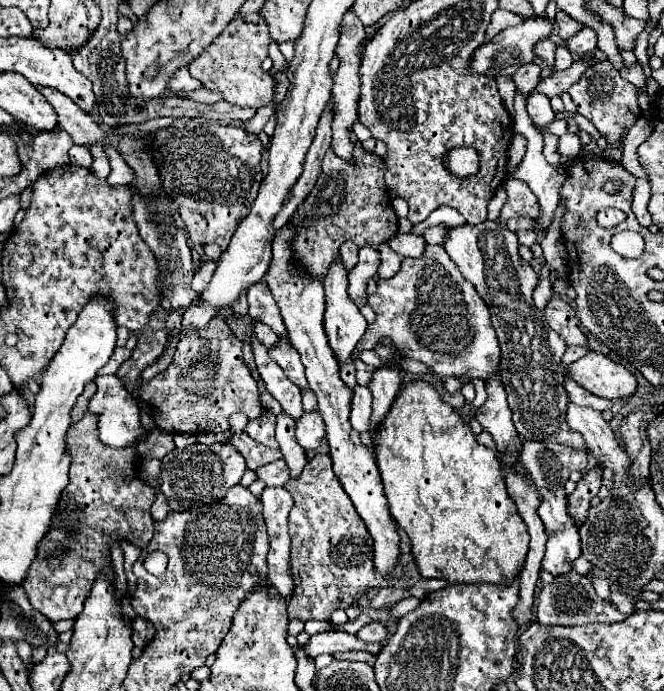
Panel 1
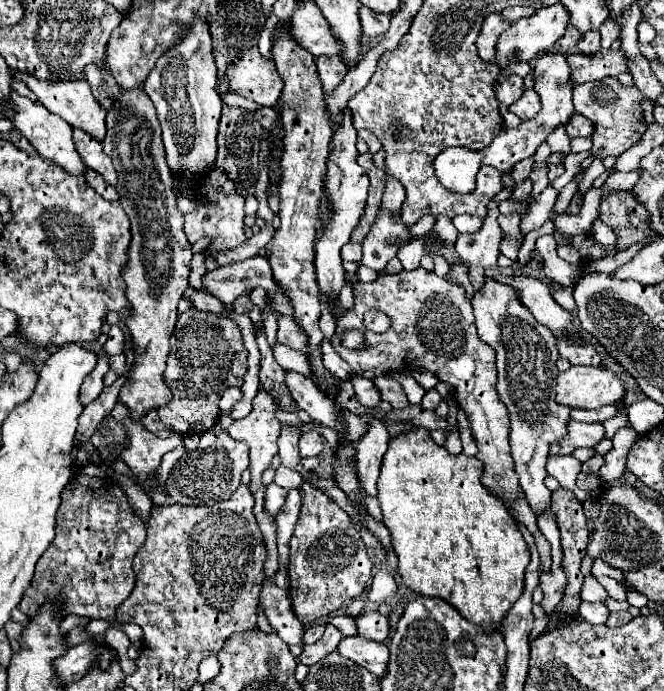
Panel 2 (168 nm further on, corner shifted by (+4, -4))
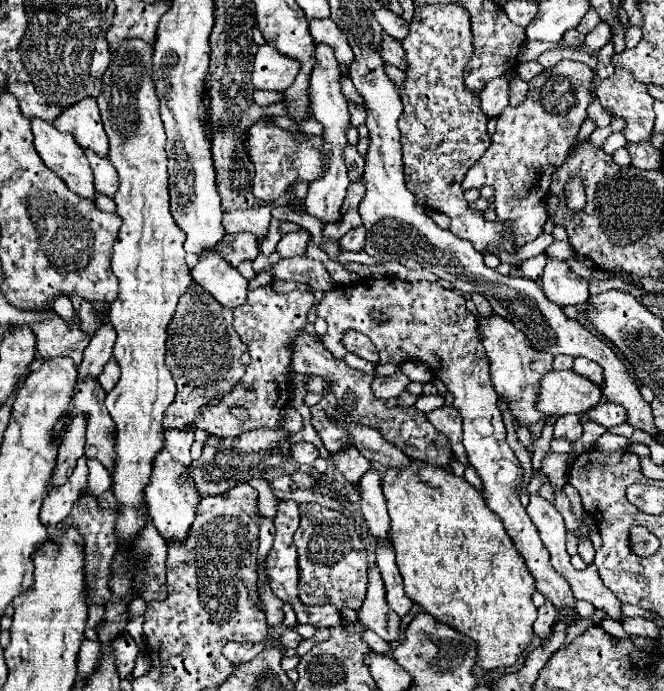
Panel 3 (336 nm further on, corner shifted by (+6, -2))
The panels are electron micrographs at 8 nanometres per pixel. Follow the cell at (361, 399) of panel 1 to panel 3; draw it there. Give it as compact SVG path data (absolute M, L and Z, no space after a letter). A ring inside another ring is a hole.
M396 372L394 376L376 376L372 382L372 392L378 400L396 398L396 396L400 396L400 392L404 392L408 382L410 380L402 372Z

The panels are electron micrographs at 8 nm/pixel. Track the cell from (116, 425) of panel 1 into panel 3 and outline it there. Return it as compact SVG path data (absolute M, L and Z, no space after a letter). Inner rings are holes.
M160 450L152 462L152 474L144 488L144 500L150 512L152 522L156 522L158 532L164 540L184 540L184 534L188 534L188 528L192 524L196 504L200 502L200 494L196 488L192 488L192 482L184 478L184 466L176 462L168 450Z

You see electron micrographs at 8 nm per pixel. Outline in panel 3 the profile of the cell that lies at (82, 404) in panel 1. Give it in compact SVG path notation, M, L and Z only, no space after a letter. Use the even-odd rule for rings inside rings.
M104 324L96 334L94 338L90 340L88 348L84 350L84 360L82 364L78 366L78 376L80 380L86 380L86 378L96 378L104 366L108 364L108 360L112 358L112 352L114 352L114 342L116 342L116 330L112 328L112 324Z

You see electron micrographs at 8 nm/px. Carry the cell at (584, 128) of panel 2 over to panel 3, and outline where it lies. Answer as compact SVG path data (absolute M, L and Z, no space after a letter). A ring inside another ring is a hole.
M592 102L590 106L588 106L588 118L590 120L594 120L594 124L598 126L598 128L606 128L608 124L610 124L610 114L600 106L600 102Z

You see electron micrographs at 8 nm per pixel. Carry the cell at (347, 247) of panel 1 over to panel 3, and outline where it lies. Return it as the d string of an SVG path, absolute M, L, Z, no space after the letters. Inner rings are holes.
M358 226L352 232L348 232L342 240L340 240L340 248L348 250L348 252L360 252L364 248L364 228Z

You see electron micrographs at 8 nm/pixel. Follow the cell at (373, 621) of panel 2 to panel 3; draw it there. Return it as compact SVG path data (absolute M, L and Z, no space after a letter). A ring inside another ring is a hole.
M370 568L368 572L368 594L364 598L362 608L358 610L360 622L376 632L386 642L394 642L400 636L400 616L392 612L384 598L384 582L378 568Z

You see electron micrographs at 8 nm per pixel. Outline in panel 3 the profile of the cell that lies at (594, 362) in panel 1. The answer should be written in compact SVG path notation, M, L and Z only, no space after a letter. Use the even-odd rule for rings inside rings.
M550 370L540 384L538 408L546 416L582 414L602 400L602 388L574 370Z

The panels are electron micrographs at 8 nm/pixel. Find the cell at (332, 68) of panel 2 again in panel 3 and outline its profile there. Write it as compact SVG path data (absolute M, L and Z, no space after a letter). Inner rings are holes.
M316 46L316 68L310 76L310 92L312 92L312 114L324 126L324 132L322 132L324 172L318 180L310 182L306 206L308 206L308 214L320 218L322 222L332 222L332 220L340 218L340 206L346 196L346 188L350 184L350 178L346 172L346 162L344 162L344 148L348 144L346 132L350 128L350 112L348 112L348 104L340 92L340 76L342 76L342 68L340 68L340 62L336 60L332 48Z

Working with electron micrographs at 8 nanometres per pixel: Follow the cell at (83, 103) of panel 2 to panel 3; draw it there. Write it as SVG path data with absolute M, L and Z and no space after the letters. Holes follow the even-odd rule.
M86 96L78 104L68 106L56 120L54 126L60 132L74 134L82 148L92 148L98 156L108 154L108 138L100 120L96 98Z

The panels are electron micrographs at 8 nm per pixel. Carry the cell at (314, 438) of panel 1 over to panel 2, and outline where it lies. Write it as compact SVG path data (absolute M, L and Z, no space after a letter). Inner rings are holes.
M308 432L308 434L302 434L300 438L300 456L302 458L310 458L310 456L318 456L324 448L324 440L318 432Z

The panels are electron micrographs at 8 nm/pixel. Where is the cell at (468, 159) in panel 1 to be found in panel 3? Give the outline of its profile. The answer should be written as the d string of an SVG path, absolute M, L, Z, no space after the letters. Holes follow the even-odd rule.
M562 60L556 66L542 70L528 82L530 90L526 102L520 104L520 108L506 106L502 116L498 116L490 148L464 176L464 190L494 186L496 214L500 220L512 220L516 246L522 246L542 234L542 226L546 222L546 194L530 192L540 186L544 176L550 178L570 154L580 124L586 120L586 108L592 102L592 96L588 96L588 88L592 88L592 84L594 72L580 62Z

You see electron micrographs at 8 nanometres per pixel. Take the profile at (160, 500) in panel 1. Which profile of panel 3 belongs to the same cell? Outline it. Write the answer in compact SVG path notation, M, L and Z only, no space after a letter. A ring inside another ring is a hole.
M186 426L180 430L166 430L166 446L178 446L172 450L172 456L180 462L190 462L190 446L194 442L194 426Z

